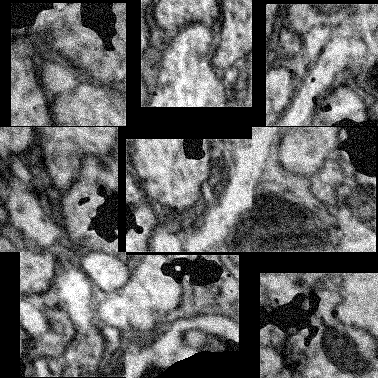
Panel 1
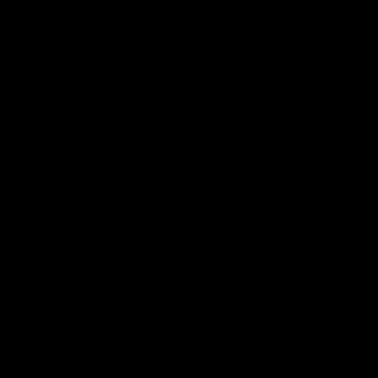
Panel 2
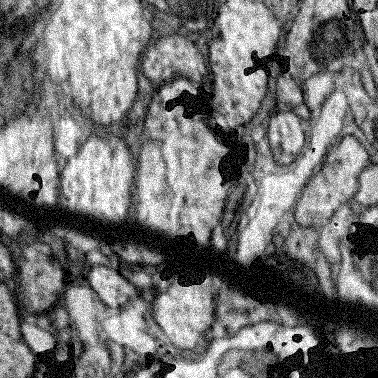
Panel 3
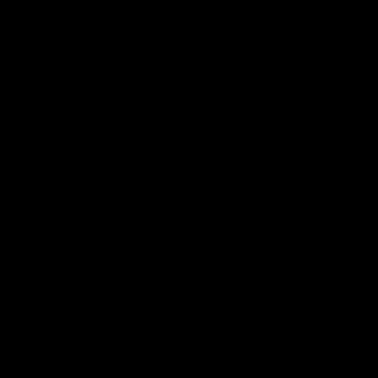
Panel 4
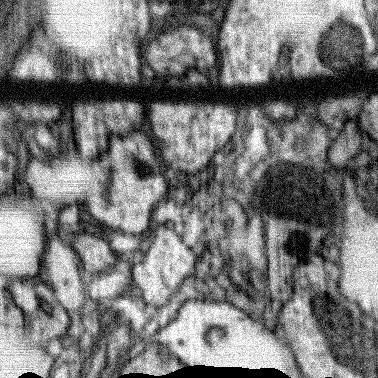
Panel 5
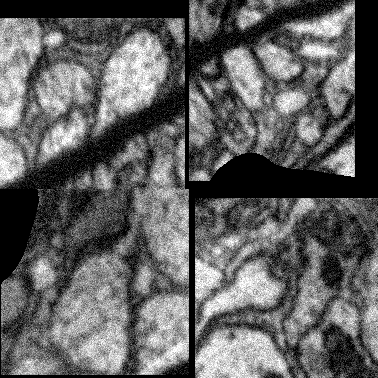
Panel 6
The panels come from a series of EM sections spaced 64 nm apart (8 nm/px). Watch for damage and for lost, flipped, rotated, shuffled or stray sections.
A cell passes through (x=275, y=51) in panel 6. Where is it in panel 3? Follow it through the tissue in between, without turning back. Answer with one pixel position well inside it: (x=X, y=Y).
(x=116, y=291)

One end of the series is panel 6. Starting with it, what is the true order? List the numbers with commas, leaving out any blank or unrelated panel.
6, 5, 1, 3

